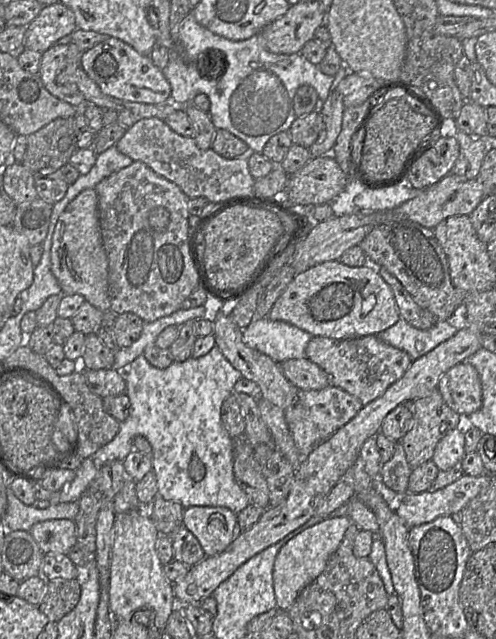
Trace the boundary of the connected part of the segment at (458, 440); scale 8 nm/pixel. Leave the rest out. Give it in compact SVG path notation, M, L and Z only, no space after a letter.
M456 427L439 440L435 447L432 461L439 471L446 471L460 463L465 454L463 429Z

